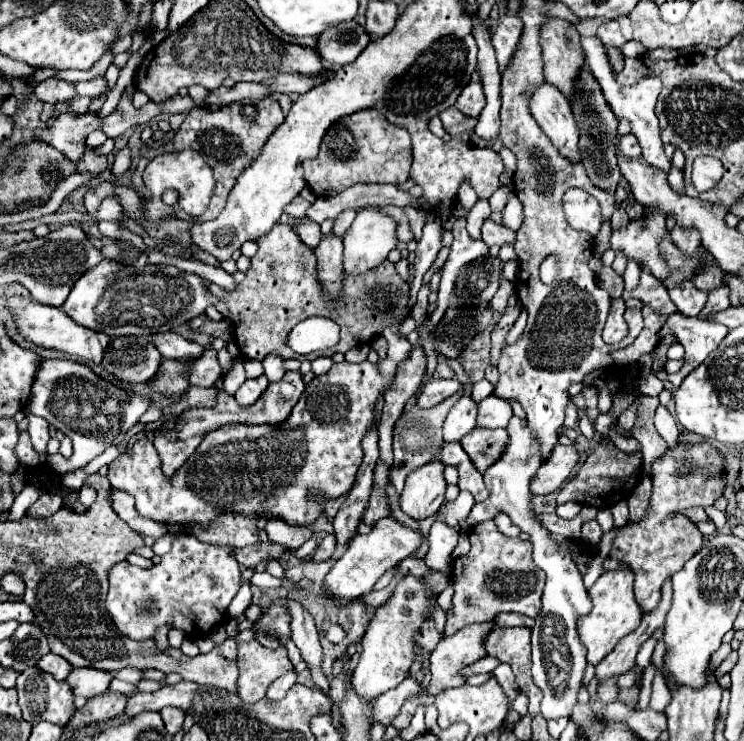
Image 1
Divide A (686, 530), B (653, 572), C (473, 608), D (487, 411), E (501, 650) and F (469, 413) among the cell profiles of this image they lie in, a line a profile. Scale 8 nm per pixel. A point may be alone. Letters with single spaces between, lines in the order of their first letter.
A B
C
D
E
F

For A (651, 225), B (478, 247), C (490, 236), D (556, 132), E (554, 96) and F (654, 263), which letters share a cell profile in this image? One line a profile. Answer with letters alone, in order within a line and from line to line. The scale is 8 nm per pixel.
A F
B
C
D E

